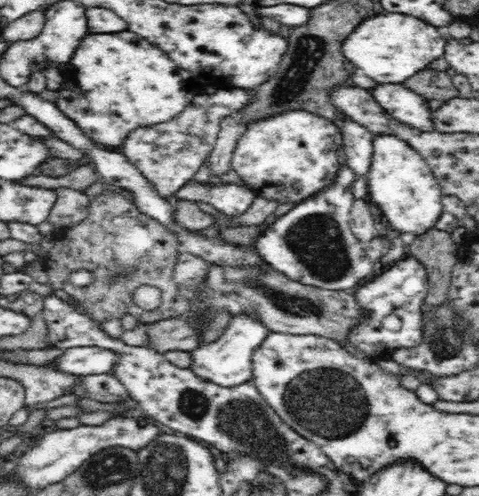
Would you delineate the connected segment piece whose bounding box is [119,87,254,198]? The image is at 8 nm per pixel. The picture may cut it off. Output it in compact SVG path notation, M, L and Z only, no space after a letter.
M244 88L217 89L214 94L210 95L199 93L193 99L192 104L173 120L138 128L130 132L119 150L137 170L140 170L140 173L152 184L152 187L158 191L160 196L173 197L184 184L193 180L196 172L200 170L206 160L209 160L209 154L214 149L222 120L233 113L239 112L242 108L246 108L252 102L254 102L254 95L249 92L249 89Z

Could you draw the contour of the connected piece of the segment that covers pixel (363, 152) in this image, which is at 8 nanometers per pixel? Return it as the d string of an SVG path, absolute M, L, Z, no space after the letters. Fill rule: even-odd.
M350 120L338 124L342 133L347 166L357 175L364 177L372 163L374 134L364 126Z

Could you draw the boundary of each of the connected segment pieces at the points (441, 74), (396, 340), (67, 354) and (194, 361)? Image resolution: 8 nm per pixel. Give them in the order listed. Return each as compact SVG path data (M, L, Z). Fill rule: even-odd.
M426 68L405 80L403 84L427 100L441 100L446 103L447 100L459 98L458 89L454 87L452 77L446 71Z
M409 254L404 258L400 258L392 264L386 267L386 270L378 277L366 281L358 285L352 291L353 295L357 298L358 304L363 308L364 314L360 319L360 322L351 328L349 335L347 336L347 344L355 346L364 356L367 358L378 360L386 359L390 360L394 350L398 348L414 348L422 342L422 326L423 326L423 315L425 313L425 294L428 290L427 282L427 270L425 266L416 259L414 256ZM386 316L398 316L402 321L401 328L396 331L390 331L382 325L382 320Z
M82 346L66 349L53 360L62 372L76 377L111 373L119 354L100 346Z
M238 313L229 319L226 330L218 340L206 344L200 343L196 350L189 353L190 369L197 378L212 382L216 386L240 386L252 379L253 352L264 342L269 333L268 327L265 327L258 317L248 313Z

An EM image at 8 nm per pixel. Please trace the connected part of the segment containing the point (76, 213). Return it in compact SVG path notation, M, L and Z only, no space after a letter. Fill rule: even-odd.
M54 188L56 202L47 221L58 229L82 222L90 212L90 196L72 188Z

